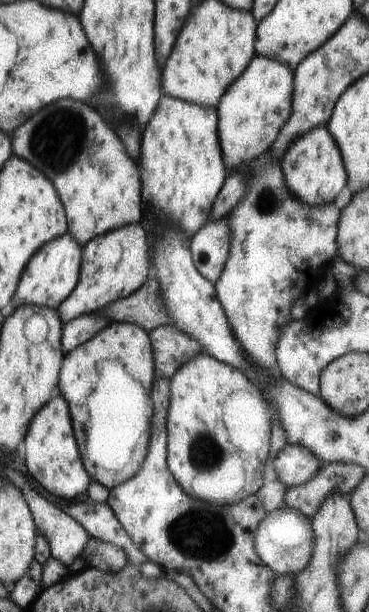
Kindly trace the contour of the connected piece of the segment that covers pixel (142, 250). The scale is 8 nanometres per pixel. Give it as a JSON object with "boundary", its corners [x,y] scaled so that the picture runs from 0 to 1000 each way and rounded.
{"boundary":[[[347,366],[293,382],[255,386],[233,402],[220,402],[220,443],[195,480],[157,500],[171,533],[222,515],[266,510],[304,493],[331,490],[369,477],[412,444],[401,418],[401,381],[393,366]]]}

